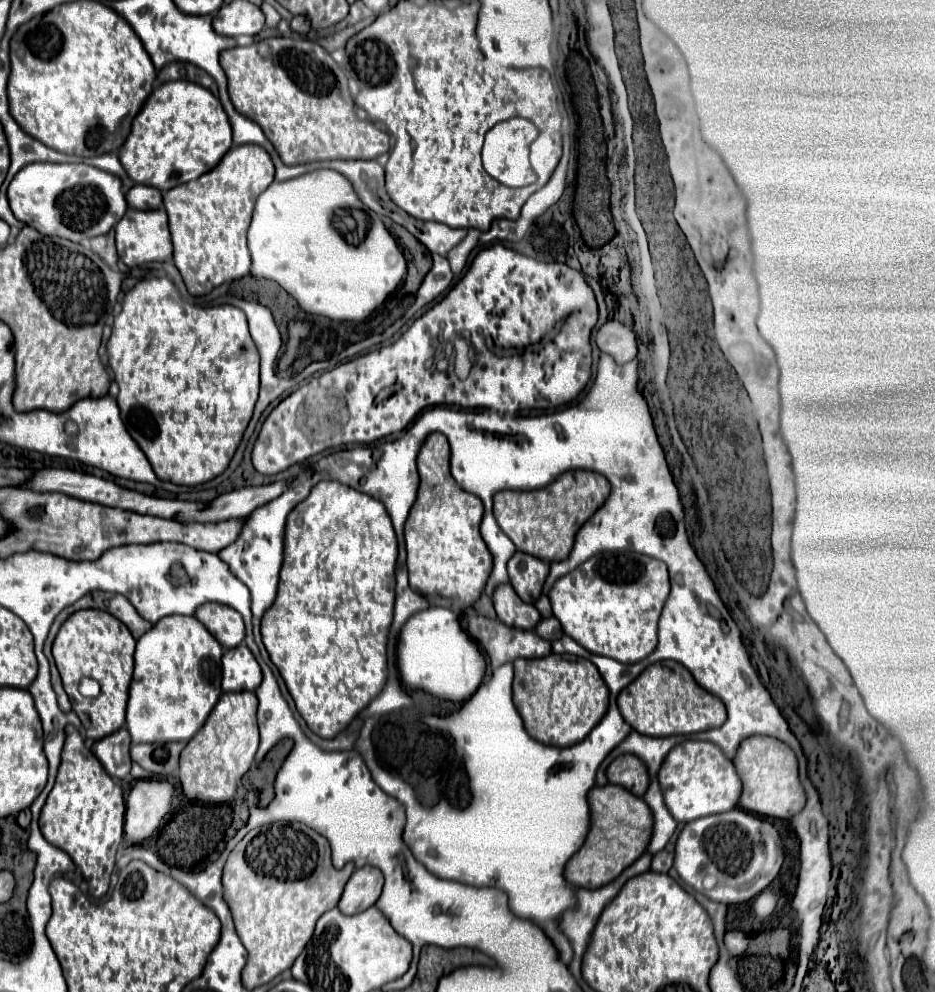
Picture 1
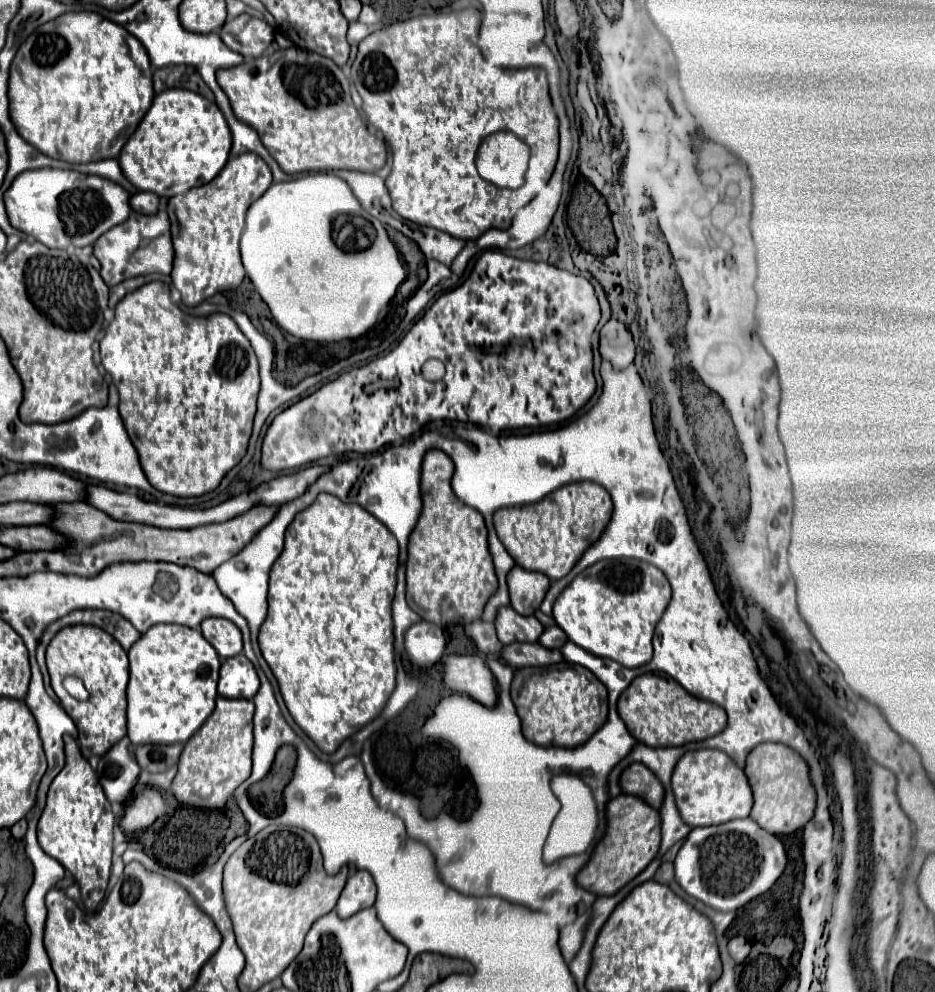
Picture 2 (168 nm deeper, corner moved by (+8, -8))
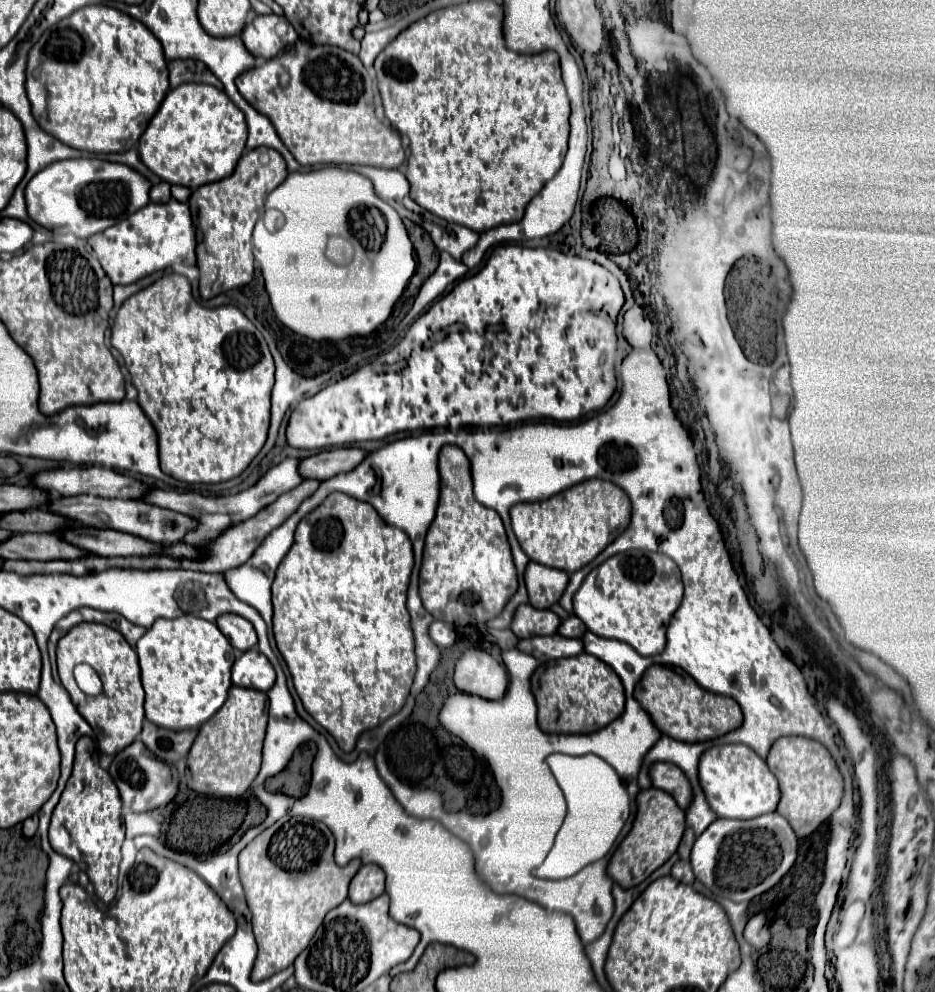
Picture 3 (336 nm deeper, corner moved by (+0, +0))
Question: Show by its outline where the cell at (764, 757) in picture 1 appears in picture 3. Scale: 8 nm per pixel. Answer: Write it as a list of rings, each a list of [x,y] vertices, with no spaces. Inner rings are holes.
[[[781,737],[767,757],[769,769],[781,783],[781,803],[777,813],[783,815],[799,839],[811,837],[825,823],[843,799],[843,775],[835,759],[819,741],[809,737]]]

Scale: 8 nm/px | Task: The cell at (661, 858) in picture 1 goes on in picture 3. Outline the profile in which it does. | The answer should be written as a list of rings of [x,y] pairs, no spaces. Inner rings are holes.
[[[677,861],[671,869],[671,875],[675,879],[679,879],[681,883],[689,883],[689,885],[695,881],[695,875],[693,875],[693,869],[691,869],[689,861]]]

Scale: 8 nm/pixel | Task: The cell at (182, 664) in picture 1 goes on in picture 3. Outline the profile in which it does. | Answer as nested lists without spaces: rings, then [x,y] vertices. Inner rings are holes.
[[[195,615],[157,619],[137,641],[135,651],[145,689],[145,717],[151,723],[173,731],[199,727],[225,703],[235,649],[215,623]]]

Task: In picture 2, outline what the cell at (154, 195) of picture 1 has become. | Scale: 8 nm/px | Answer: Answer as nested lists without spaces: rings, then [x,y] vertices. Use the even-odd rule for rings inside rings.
[[[139,191],[139,193],[131,195],[129,203],[131,203],[131,209],[137,213],[157,213],[157,209],[159,209],[159,197],[155,193]]]

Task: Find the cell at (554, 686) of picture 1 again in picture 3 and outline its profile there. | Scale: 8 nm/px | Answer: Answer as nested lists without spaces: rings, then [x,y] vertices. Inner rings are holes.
[[[589,653],[539,665],[531,677],[531,689],[539,707],[539,727],[545,733],[593,733],[625,709],[625,689],[619,675]]]

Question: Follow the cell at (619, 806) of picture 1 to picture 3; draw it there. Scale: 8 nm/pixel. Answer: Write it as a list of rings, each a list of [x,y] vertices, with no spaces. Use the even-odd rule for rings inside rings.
[[[653,787],[653,803],[651,803],[651,789],[641,791],[637,795],[637,807],[639,809],[633,829],[615,851],[607,869],[609,875],[621,887],[635,887],[643,883],[655,869],[659,869],[677,851],[681,837],[685,833],[685,811],[679,809],[675,799],[667,791]]]

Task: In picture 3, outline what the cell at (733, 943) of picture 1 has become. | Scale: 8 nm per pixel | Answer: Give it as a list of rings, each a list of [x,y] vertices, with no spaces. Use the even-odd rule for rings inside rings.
[[[759,911],[757,915],[753,915],[745,927],[745,939],[755,947],[761,949],[765,945],[769,945],[771,941],[771,933],[769,933],[769,923],[767,923],[767,913]]]

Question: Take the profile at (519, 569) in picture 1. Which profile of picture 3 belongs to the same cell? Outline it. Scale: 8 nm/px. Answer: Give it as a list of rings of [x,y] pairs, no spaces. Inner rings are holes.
[[[529,563],[525,571],[525,585],[529,603],[537,609],[549,609],[557,603],[569,583],[569,575],[559,569],[551,569],[539,563]]]

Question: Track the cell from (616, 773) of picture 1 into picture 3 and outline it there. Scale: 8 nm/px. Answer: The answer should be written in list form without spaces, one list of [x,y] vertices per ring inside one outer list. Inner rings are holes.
[[[655,763],[651,767],[651,779],[653,779],[653,785],[657,789],[663,789],[663,791],[671,793],[681,809],[689,807],[689,803],[693,799],[691,783],[689,783],[689,779],[685,777],[685,773],[677,765]]]

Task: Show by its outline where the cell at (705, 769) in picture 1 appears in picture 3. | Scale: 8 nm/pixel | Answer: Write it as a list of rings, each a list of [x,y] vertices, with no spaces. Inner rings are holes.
[[[717,745],[705,751],[699,763],[699,779],[709,805],[719,817],[755,819],[773,813],[781,799],[777,777],[769,771],[765,759],[747,745]]]

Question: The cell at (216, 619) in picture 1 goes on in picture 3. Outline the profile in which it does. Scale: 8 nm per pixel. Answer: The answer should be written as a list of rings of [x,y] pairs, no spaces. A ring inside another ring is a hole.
[[[225,613],[217,619],[217,627],[221,633],[229,639],[229,643],[239,651],[249,651],[257,645],[257,633],[253,631],[253,625],[233,613]]]

